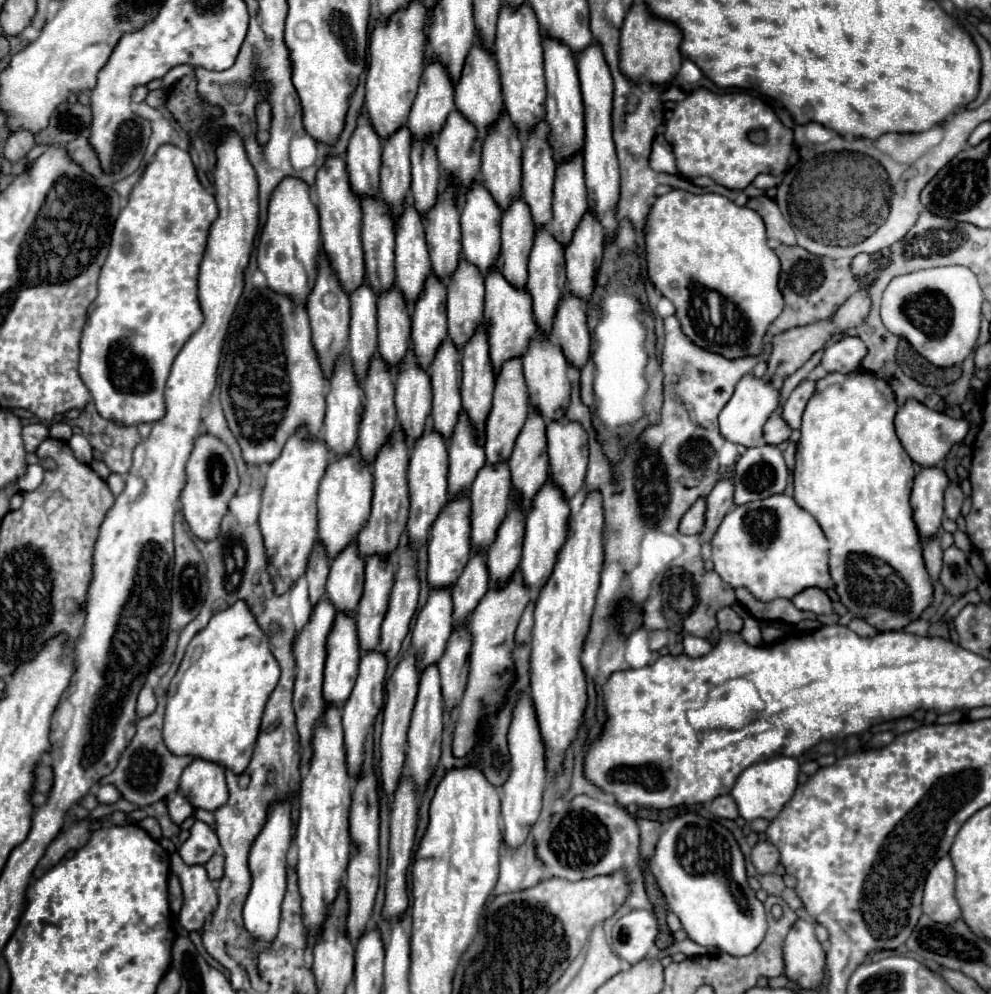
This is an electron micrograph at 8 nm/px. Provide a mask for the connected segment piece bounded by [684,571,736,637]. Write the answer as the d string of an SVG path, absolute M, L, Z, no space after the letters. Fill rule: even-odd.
M706 571L698 583L698 603L684 619L684 631L696 637L710 637L716 627L716 613L736 603L734 591L720 579L716 571Z

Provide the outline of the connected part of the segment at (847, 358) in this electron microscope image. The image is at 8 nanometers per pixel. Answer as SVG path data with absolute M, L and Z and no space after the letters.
M842 337L840 341L832 343L830 347L824 349L822 357L822 367L828 373L850 373L860 369L862 357L868 353L866 345L858 337Z

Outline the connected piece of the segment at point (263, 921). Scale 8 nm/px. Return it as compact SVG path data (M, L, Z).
M274 803L268 811L268 821L260 835L256 837L248 865L252 873L252 889L244 905L244 925L256 939L272 941L278 933L280 923L280 903L286 893L286 853L292 843L292 821L290 821L290 803Z

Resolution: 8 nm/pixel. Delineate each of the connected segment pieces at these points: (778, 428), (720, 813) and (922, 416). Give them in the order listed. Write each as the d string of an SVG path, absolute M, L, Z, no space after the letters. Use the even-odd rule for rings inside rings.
M776 413L764 425L764 441L770 443L770 445L780 445L782 441L788 441L790 439L790 433L792 433L792 429Z
M720 795L710 803L710 813L714 813L716 817L724 817L724 819L736 819L738 817L738 807L734 803L732 795Z
M906 401L906 405L898 409L894 423L896 423L898 439L902 441L904 449L912 457L912 461L916 461L920 467L938 467L946 459L946 455L950 453L952 445L960 443L970 429L968 419L964 419L964 417L952 419L944 413L928 409L926 405L918 403L918 401Z

